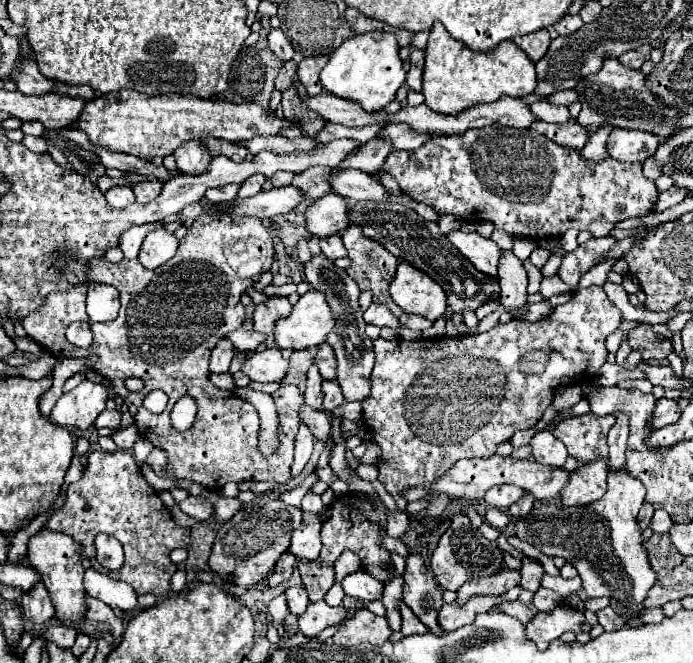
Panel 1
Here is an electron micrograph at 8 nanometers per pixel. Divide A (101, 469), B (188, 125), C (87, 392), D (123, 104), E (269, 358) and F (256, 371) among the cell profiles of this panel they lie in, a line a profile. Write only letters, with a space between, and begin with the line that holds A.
A
B D
C
E F

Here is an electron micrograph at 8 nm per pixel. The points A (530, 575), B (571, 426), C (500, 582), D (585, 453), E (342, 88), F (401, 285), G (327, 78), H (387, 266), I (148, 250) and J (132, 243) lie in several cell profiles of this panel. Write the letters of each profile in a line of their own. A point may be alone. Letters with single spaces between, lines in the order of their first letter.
A
B D
C
E G
F
H
I
J

